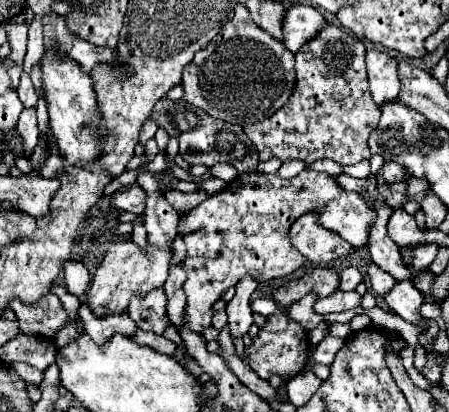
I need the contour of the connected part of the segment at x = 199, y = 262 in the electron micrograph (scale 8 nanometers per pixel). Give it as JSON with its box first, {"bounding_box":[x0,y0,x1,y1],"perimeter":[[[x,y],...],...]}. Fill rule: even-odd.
{"bounding_box":[178,168,342,332],"perimeter":[[[310,168],[302,170],[298,176],[294,176],[290,180],[284,180],[278,174],[252,172],[252,174],[236,176],[218,194],[208,196],[200,206],[192,208],[180,220],[180,226],[178,226],[178,230],[182,232],[182,238],[186,242],[186,248],[188,248],[186,258],[182,262],[182,266],[186,268],[184,290],[186,290],[186,298],[188,298],[184,326],[188,326],[194,332],[202,332],[204,328],[208,328],[212,314],[214,314],[212,304],[216,300],[220,300],[222,294],[230,286],[236,286],[244,274],[250,274],[258,282],[266,282],[266,280],[274,280],[274,278],[284,278],[284,276],[296,272],[298,268],[302,268],[306,258],[302,258],[300,252],[290,244],[290,238],[288,238],[290,226],[302,214],[324,208],[326,202],[336,198],[340,192],[342,192],[342,188],[334,182],[334,178],[330,174],[314,172]]]}

